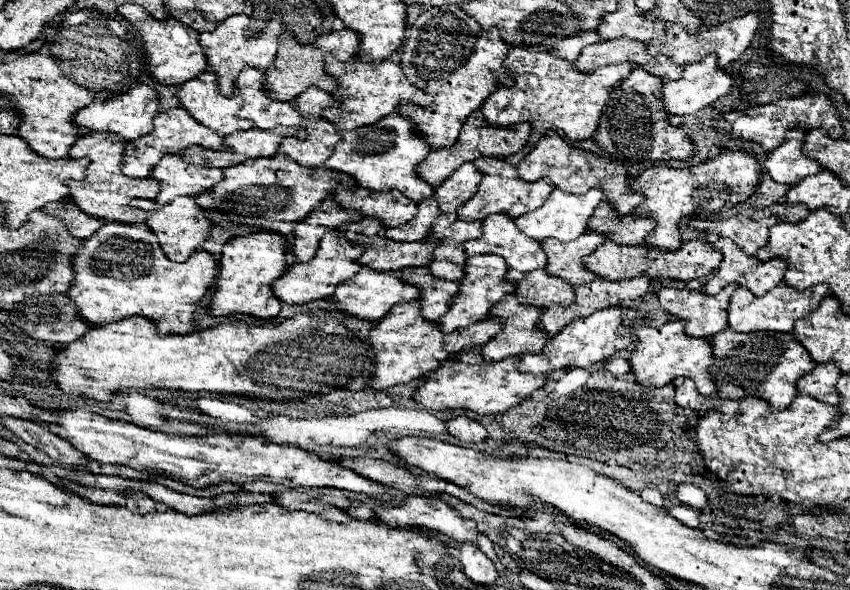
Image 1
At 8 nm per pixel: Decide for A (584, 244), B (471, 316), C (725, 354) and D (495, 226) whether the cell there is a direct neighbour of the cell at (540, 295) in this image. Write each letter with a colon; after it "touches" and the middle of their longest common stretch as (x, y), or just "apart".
A: touches (560, 276)
B: touches (510, 280)
C: apart
D: touches (526, 272)

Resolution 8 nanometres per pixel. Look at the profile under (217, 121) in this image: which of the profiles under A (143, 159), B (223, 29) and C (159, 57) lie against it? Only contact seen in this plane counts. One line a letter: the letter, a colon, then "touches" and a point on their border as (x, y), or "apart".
A: touches (201, 122)
B: touches (218, 84)
C: touches (193, 77)

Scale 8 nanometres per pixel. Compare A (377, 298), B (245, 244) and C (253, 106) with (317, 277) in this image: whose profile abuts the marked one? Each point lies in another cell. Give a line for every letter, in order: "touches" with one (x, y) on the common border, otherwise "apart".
A: touches (348, 280)
B: touches (273, 289)
C: apart

